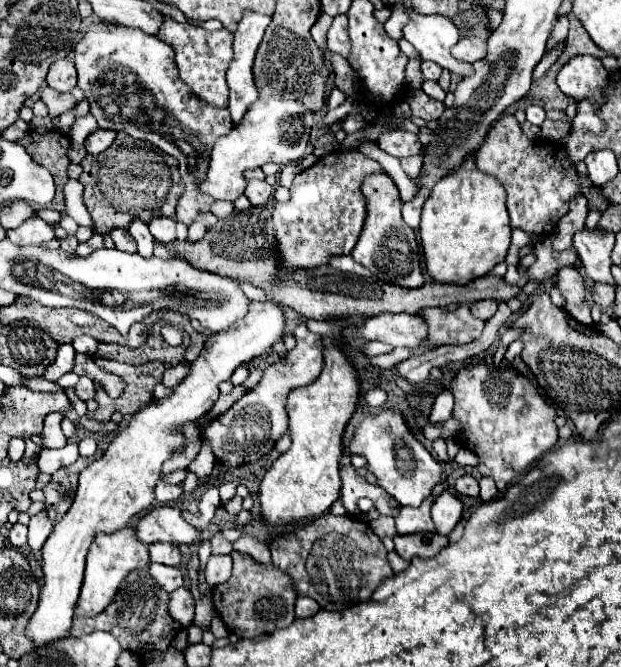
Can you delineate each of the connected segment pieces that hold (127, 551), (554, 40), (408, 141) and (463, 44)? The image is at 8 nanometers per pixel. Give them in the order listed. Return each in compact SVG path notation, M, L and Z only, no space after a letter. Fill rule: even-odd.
M125 527L113 535L95 537L95 543L91 545L89 555L87 555L85 581L81 587L81 595L75 603L75 613L83 617L101 613L113 601L123 577L127 577L131 569L137 569L143 565L149 565L149 553L147 553L147 545L137 541L135 527Z
M559 15L559 21L555 21L555 25L551 29L547 49L555 47L559 41L563 41L567 37L567 31L569 31L569 19L567 19L567 15Z
M387 131L379 137L377 145L397 157L397 159L403 159L403 157L411 157L411 155L419 155L421 153L421 141L415 133L407 133L407 131Z
M461 37L457 45L451 49L451 55L465 63L475 63L483 59L485 53L487 53L487 43L479 37Z

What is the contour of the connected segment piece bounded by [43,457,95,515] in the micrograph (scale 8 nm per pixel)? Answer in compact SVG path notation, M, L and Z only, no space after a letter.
M89 457L89 459L79 459L77 463L69 465L69 467L63 467L59 469L57 473L51 475L51 481L47 483L47 487L43 489L45 497L47 499L55 499L57 501L57 513L59 515L65 515L65 511L69 509L73 497L75 497L75 491L77 491L77 477L79 477L79 471L89 465L95 457Z

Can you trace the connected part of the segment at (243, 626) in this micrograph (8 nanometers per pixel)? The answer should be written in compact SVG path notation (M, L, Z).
M233 551L233 575L227 583L213 589L215 611L227 625L227 629L239 637L255 639L267 635L273 629L289 627L295 621L295 599L297 591L293 589L291 577L275 567L273 563L257 563L253 557Z

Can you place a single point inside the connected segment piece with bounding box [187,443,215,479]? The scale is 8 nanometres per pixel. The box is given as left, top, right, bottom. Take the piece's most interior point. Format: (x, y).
(203, 465)

